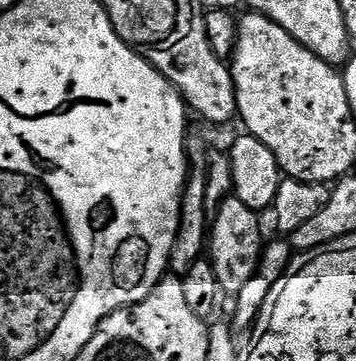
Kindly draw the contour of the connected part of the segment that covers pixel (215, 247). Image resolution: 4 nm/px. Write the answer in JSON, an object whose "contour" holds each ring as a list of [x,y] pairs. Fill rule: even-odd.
{"contour":[[[234,196],[223,199],[213,211],[209,222],[209,237],[205,247],[217,284],[224,295],[236,296],[258,270],[259,259],[263,255],[265,239],[259,227],[260,215],[241,204]]]}

